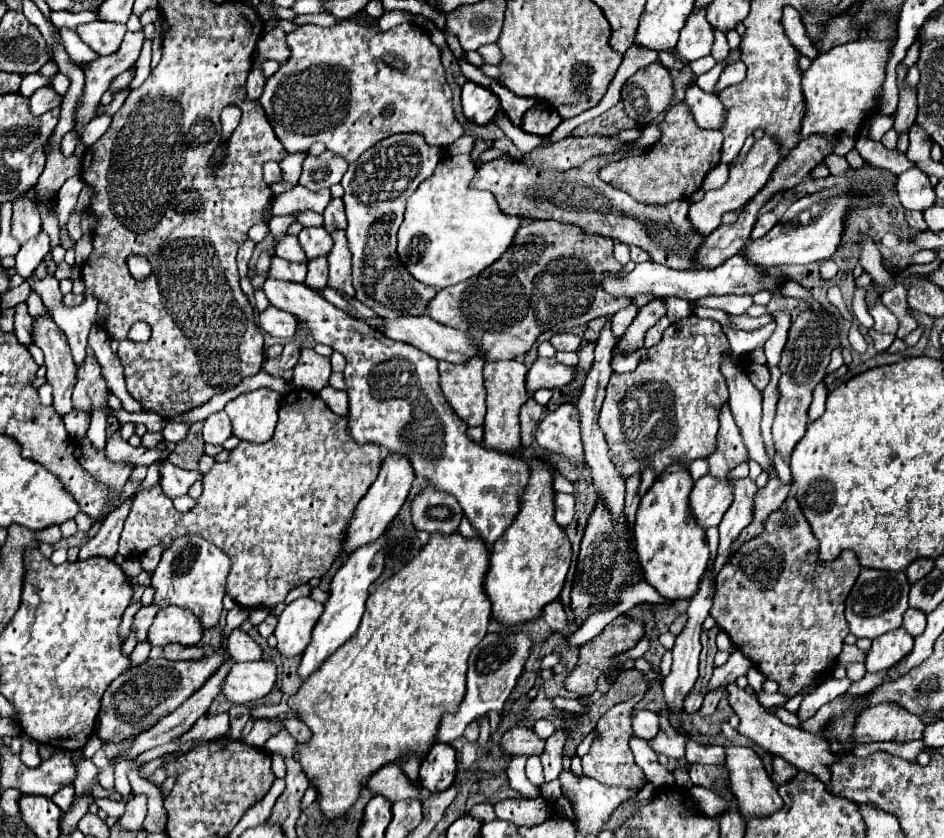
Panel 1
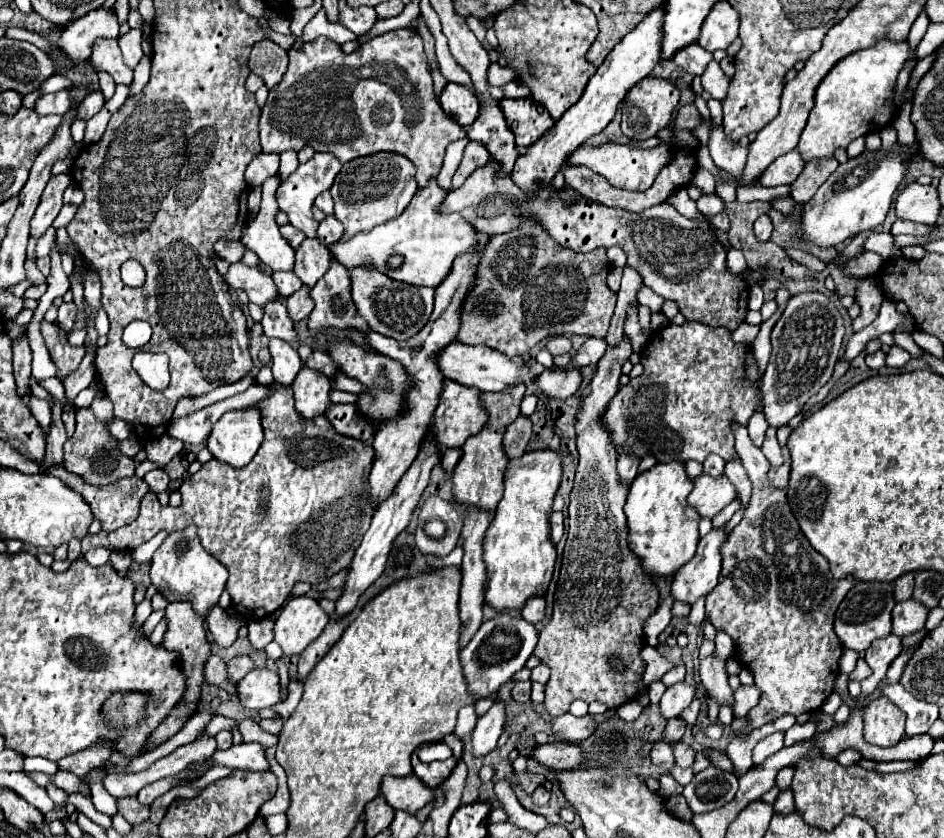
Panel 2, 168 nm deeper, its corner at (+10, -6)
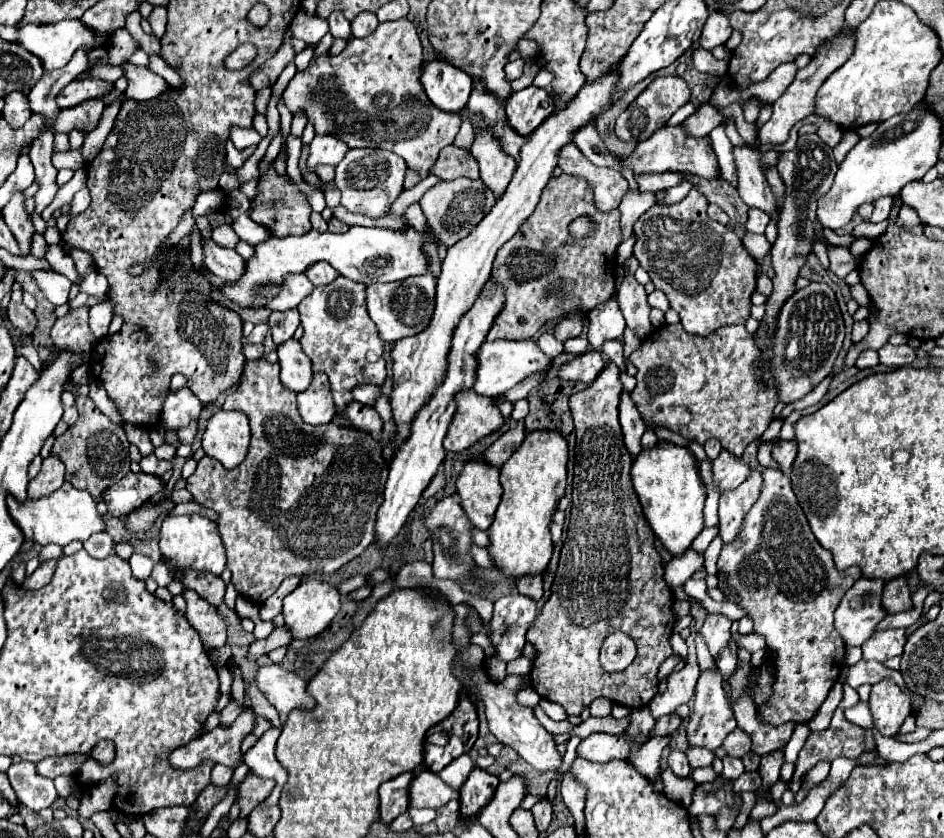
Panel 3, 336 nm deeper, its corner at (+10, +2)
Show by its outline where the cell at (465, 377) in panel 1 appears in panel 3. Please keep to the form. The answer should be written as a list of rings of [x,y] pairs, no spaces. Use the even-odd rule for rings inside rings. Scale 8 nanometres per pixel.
[[[461,390],[455,394],[455,404],[457,410],[443,440],[445,450],[461,452],[503,426],[503,416],[489,396]]]

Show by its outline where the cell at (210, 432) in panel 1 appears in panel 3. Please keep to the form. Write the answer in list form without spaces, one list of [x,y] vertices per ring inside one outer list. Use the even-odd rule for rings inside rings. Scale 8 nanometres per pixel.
[[[189,386],[169,392],[165,406],[161,410],[161,426],[165,430],[179,430],[189,426],[193,420],[197,420],[203,412],[201,400],[189,390]]]

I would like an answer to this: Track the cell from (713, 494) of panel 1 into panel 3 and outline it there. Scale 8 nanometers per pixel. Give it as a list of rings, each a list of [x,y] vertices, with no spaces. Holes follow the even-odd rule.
[[[723,450],[719,458],[711,462],[711,466],[713,466],[711,486],[715,486],[719,492],[737,488],[749,474],[749,466],[741,458],[735,458],[733,454],[729,454],[727,450]]]

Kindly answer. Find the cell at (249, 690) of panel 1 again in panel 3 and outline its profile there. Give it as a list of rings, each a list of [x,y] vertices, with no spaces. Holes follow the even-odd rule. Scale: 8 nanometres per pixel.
[[[279,664],[261,666],[255,674],[255,684],[283,718],[293,708],[313,708],[313,698],[305,692],[307,682]]]

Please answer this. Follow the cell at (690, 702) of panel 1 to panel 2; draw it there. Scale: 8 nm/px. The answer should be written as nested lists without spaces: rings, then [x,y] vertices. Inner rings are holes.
[[[679,682],[679,684],[673,684],[665,690],[661,702],[659,702],[659,708],[661,708],[661,716],[663,718],[675,718],[679,716],[693,700],[695,696],[695,688],[685,684],[685,682]]]

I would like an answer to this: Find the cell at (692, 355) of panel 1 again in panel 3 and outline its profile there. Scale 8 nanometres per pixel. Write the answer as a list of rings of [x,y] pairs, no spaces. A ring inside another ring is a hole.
[[[665,324],[657,328],[649,340],[635,350],[629,360],[637,366],[637,386],[631,392],[631,400],[643,416],[647,430],[669,428],[681,434],[689,442],[705,444],[709,438],[717,438],[725,450],[733,456],[741,456],[745,446],[759,438],[773,420],[773,408],[777,406],[777,390],[763,384],[763,352],[755,344],[745,326],[721,326],[709,336],[689,334],[679,324]]]

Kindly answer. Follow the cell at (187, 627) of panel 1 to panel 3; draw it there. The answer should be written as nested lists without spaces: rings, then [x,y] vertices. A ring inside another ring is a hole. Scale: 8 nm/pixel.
[[[183,590],[187,602],[187,622],[197,630],[207,650],[215,650],[227,640],[227,626],[213,606],[209,606],[197,592]]]

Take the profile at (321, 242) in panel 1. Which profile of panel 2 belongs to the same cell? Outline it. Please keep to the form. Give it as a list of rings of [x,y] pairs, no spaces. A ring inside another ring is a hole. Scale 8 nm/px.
[[[307,238],[295,250],[295,270],[293,272],[305,286],[313,288],[317,280],[323,278],[323,274],[329,270],[329,260],[331,260],[329,250],[321,246],[321,242],[317,242],[315,238]]]

